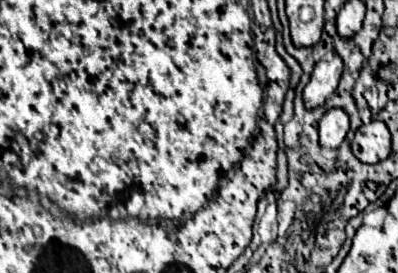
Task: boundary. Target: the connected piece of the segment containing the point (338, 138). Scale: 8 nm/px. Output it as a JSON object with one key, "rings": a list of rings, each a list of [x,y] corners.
{"rings":[[[333,108],[319,122],[319,144],[323,148],[335,150],[335,148],[341,146],[347,132],[349,132],[347,114],[343,110],[339,110],[339,108]]]}

